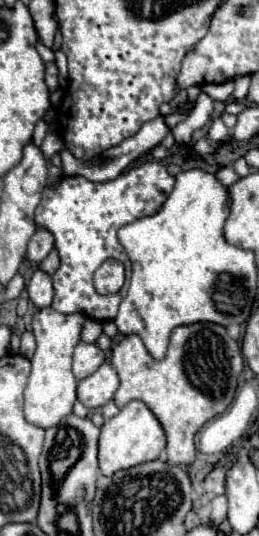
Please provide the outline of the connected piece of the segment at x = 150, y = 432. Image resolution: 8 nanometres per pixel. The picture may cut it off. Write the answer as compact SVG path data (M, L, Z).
M143 401L127 403L115 417L107 419L101 427L99 437L99 469L103 475L113 475L119 469L135 467L145 461L153 461L165 449L167 439L161 423L151 413L151 409Z

